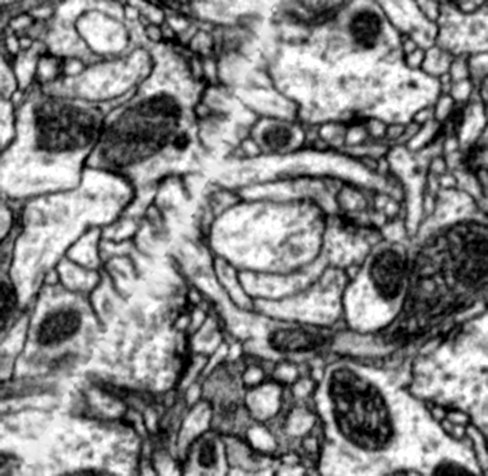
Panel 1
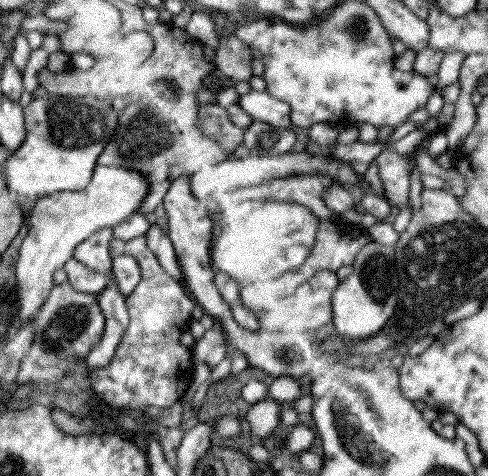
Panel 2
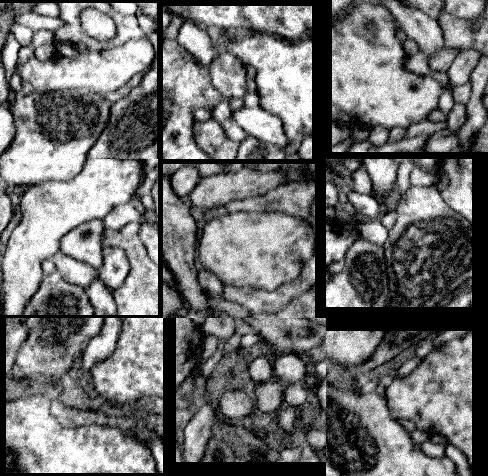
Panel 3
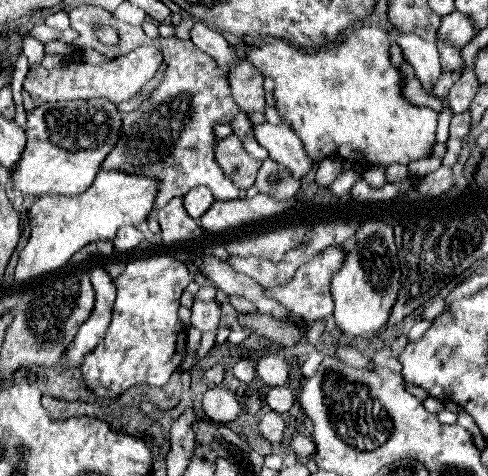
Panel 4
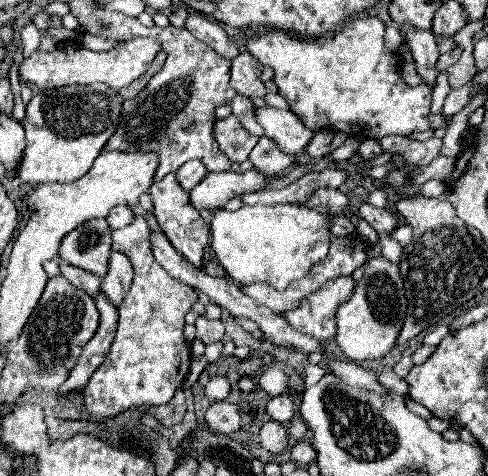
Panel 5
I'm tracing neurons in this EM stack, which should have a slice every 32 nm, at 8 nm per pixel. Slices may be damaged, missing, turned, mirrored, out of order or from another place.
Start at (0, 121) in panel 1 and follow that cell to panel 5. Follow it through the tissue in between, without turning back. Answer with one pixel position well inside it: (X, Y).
(9, 134)

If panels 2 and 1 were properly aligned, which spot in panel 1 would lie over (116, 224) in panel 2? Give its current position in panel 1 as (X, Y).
(107, 225)

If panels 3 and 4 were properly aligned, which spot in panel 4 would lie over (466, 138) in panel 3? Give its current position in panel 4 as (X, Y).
(465, 178)

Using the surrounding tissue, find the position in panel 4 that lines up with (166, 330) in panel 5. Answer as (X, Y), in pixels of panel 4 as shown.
(163, 313)

